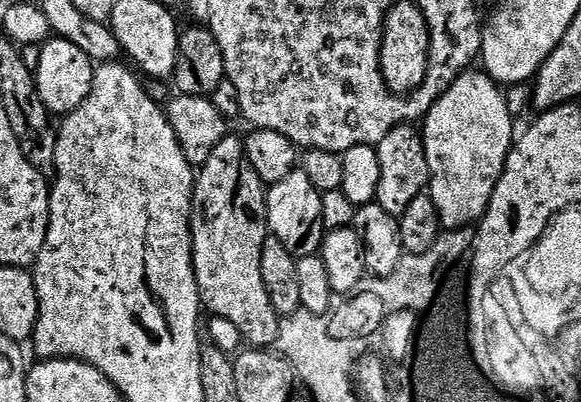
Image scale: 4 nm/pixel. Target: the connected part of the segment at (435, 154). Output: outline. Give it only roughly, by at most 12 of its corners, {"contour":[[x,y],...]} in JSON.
{"contour":[[470,68],[423,119],[446,230],[480,223],[513,149],[502,87]]}

